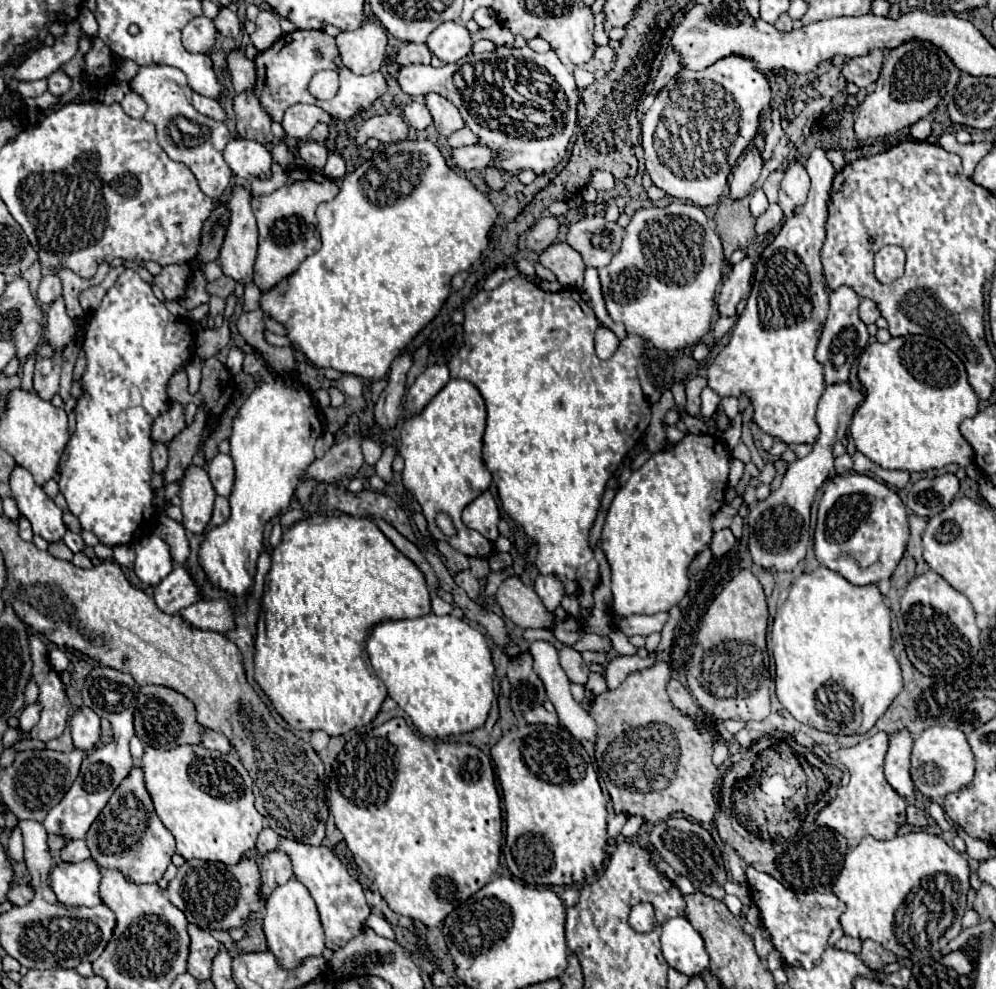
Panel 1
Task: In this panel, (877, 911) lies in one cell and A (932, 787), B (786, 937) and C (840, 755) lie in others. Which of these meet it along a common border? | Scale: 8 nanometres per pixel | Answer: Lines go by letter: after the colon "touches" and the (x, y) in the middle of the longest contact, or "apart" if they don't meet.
A: apart
B: touches (842, 902)
C: touches (875, 837)

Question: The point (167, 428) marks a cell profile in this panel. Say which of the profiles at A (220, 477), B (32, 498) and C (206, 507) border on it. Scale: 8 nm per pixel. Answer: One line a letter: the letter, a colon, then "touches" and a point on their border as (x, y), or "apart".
A: apart
B: apart
C: apart

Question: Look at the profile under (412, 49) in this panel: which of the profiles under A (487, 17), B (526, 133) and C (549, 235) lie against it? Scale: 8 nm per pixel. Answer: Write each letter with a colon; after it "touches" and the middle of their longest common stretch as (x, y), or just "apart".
A: apart
B: touches (414, 63)
C: apart

